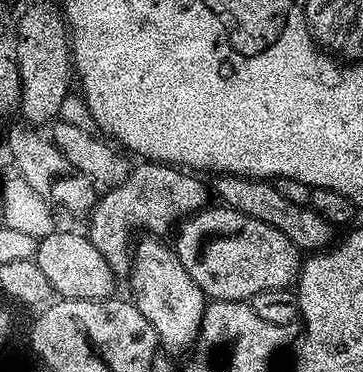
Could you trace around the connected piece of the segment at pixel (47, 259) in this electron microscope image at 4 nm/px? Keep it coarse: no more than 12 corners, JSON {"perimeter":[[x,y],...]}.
{"perimeter":[[82,232],[38,238],[33,260],[60,298],[112,296],[117,278]]}

